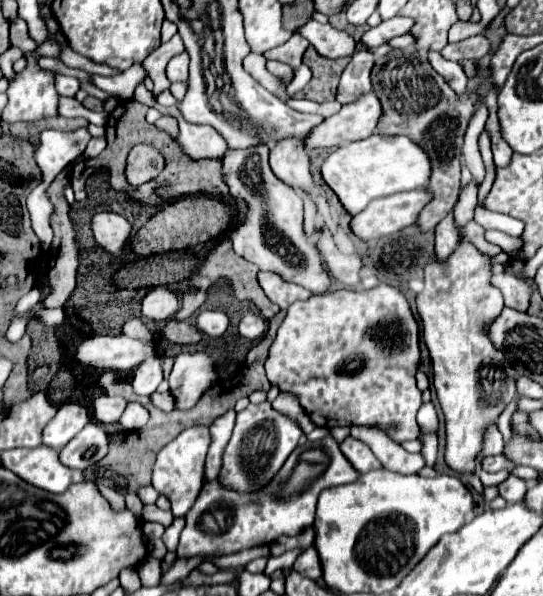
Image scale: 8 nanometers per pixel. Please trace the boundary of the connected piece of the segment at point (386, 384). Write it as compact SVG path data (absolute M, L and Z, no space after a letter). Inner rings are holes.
M377 285L369 291L351 291L351 289L337 289L337 291L327 291L327 293L319 293L319 295L311 295L309 299L305 301L295 301L289 309L287 309L287 317L281 323L275 340L270 347L269 355L265 361L265 371L267 371L267 377L271 381L271 385L277 385L281 391L291 391L299 397L301 401L301 407L305 409L305 413L311 417L311 421L317 425L317 427L327 427L327 429L333 429L333 427L339 427L339 425L367 425L367 427L385 427L385 425L397 425L399 429L395 429L391 433L391 437L395 441L399 441L402 444L408 440L415 440L419 436L419 426L416 421L416 415L419 407L421 407L421 391L417 389L417 383L415 383L415 371L417 371L417 363L419 363L419 339L417 339L417 323L411 315L411 309L409 309L409 303L407 299L403 297L398 289L393 289L389 285ZM385 321L401 321L401 325L405 325L405 349L381 349L381 341L377 341L377 333L373 327L381 325L381 337L401 337L401 325L389 325L389 327L397 327L395 335L389 335L385 329Z

